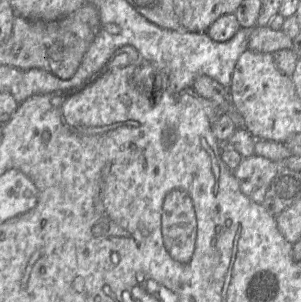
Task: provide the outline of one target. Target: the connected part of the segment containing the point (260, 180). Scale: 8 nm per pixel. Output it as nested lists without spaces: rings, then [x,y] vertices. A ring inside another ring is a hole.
[[[253,154],[250,157],[244,157],[233,170],[233,174],[242,193],[261,204],[277,170],[277,162]]]

